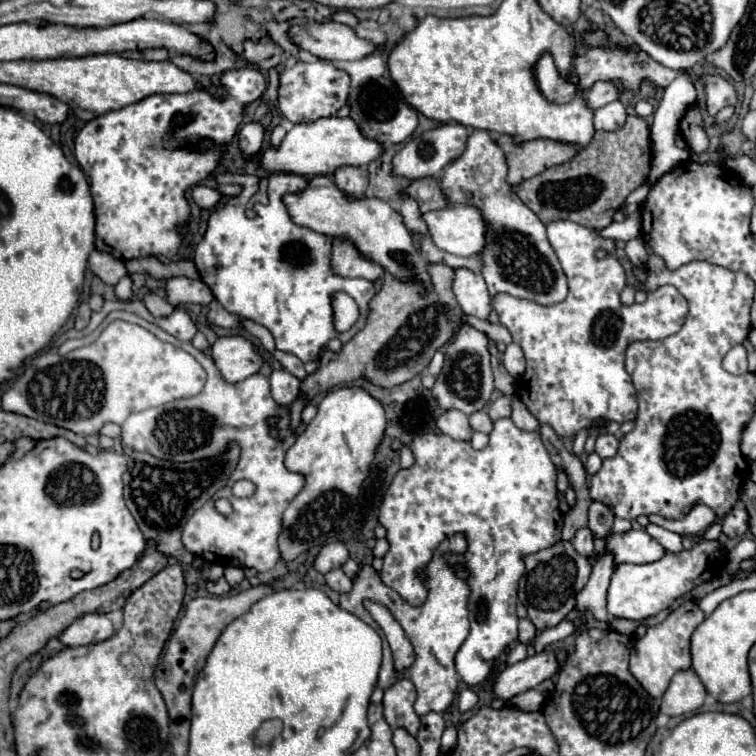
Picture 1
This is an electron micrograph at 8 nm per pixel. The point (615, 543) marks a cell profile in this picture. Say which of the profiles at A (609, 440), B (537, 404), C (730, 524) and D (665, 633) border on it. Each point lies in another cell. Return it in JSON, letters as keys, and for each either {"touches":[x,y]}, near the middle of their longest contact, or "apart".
{"A":"apart","B":"apart","C":"apart","D":"apart"}

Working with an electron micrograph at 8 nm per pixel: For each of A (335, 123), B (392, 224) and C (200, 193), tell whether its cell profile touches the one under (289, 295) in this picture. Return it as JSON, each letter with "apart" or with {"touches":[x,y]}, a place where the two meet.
{"A":{"touches":[289,173]},"B":{"touches":[294,221]},"C":{"touches":[218,205]}}

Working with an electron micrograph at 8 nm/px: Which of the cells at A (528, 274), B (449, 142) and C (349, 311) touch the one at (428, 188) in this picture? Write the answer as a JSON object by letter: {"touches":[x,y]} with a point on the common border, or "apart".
{"A":{"touches":[442,193]},"B":{"touches":[422,177]},"C":"apart"}

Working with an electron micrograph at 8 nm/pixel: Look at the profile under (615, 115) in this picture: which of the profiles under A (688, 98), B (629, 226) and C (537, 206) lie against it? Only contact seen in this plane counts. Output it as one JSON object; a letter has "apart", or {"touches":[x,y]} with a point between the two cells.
{"A":"apart","B":"apart","C":{"touches":[614,130]}}

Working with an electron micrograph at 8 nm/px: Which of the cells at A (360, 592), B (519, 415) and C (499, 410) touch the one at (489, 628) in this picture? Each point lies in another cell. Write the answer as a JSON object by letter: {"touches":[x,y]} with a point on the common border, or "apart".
{"A":{"touches":[467,613]},"B":{"touches":[520,427]},"C":{"touches":[501,417]}}

